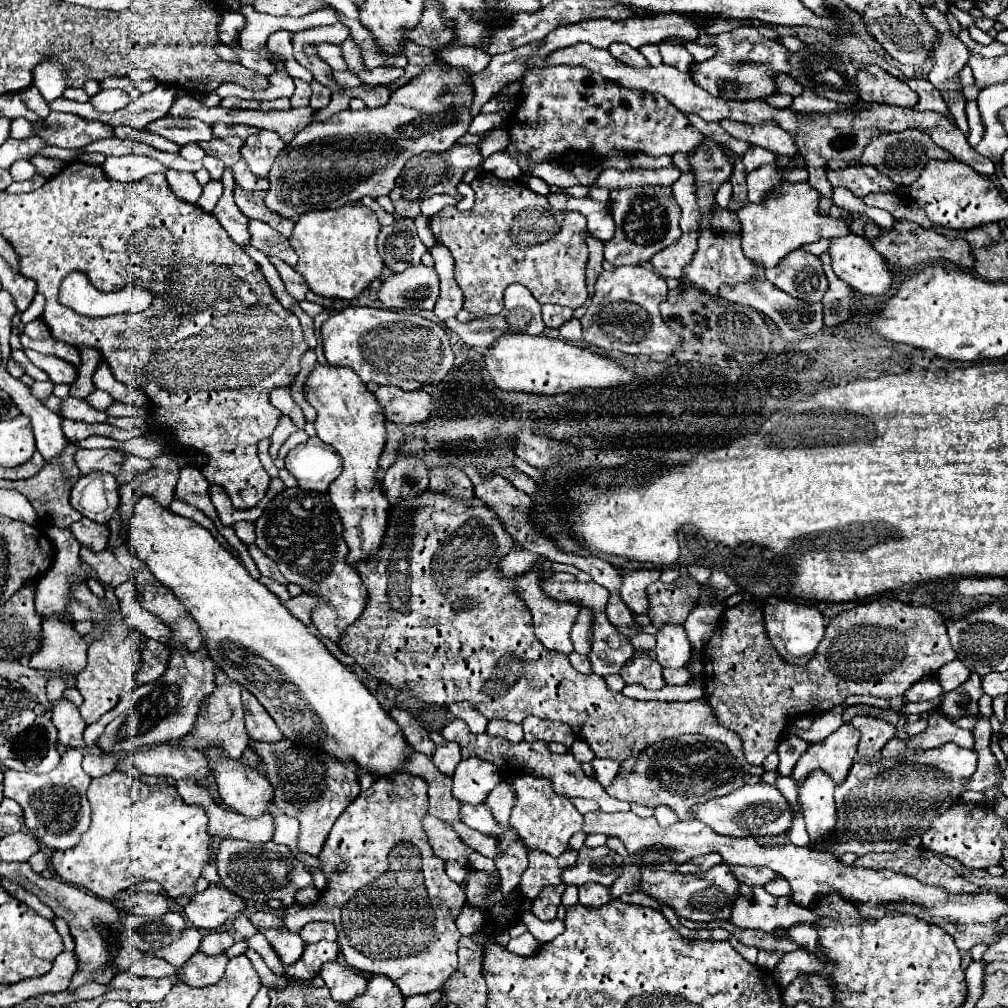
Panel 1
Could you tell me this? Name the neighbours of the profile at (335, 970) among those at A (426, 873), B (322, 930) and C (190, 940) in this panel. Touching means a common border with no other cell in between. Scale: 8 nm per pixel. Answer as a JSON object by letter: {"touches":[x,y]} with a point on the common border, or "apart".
{"A":{"touches":[355,968]},"B":"apart","C":"apart"}

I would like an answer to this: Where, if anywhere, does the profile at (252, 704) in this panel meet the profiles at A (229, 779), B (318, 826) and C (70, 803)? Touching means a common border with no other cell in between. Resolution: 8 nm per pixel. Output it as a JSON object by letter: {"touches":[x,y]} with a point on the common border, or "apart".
{"A":"apart","B":{"touches":[268,741]},"C":"apart"}

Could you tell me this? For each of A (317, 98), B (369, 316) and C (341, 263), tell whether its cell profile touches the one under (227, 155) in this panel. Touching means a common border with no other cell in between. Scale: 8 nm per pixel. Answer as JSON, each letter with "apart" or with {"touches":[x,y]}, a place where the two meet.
{"A":"apart","B":"apart","C":"apart"}

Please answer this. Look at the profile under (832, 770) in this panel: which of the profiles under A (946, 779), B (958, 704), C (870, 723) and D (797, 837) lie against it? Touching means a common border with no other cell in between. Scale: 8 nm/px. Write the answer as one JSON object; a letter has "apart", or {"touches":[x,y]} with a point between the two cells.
{"A":{"touches":[848,771]},"B":"apart","C":{"touches":[859,737]},"D":"apart"}

